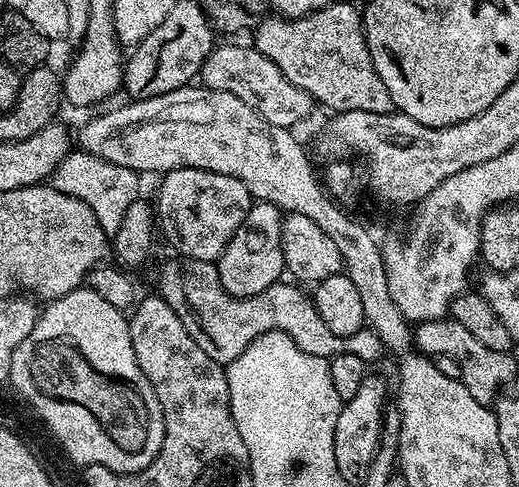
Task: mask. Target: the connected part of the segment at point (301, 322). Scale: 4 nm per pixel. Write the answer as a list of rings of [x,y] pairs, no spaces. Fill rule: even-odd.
[[[176,259],[169,261],[161,269],[157,277],[156,292],[183,319],[183,327],[191,331],[191,339],[211,355],[222,367],[227,367],[259,335],[277,329],[285,333],[297,346],[311,355],[323,358],[334,357],[340,353],[359,355],[366,363],[373,363],[383,354],[383,346],[377,334],[366,327],[355,331],[355,335],[335,335],[323,319],[319,319],[319,311],[313,305],[310,294],[304,293],[302,286],[297,283],[285,285],[278,283],[267,287],[267,291],[259,291],[259,295],[236,297],[231,295],[219,283],[216,264],[212,261],[199,259]],[[301,288],[301,289],[300,289]]]

